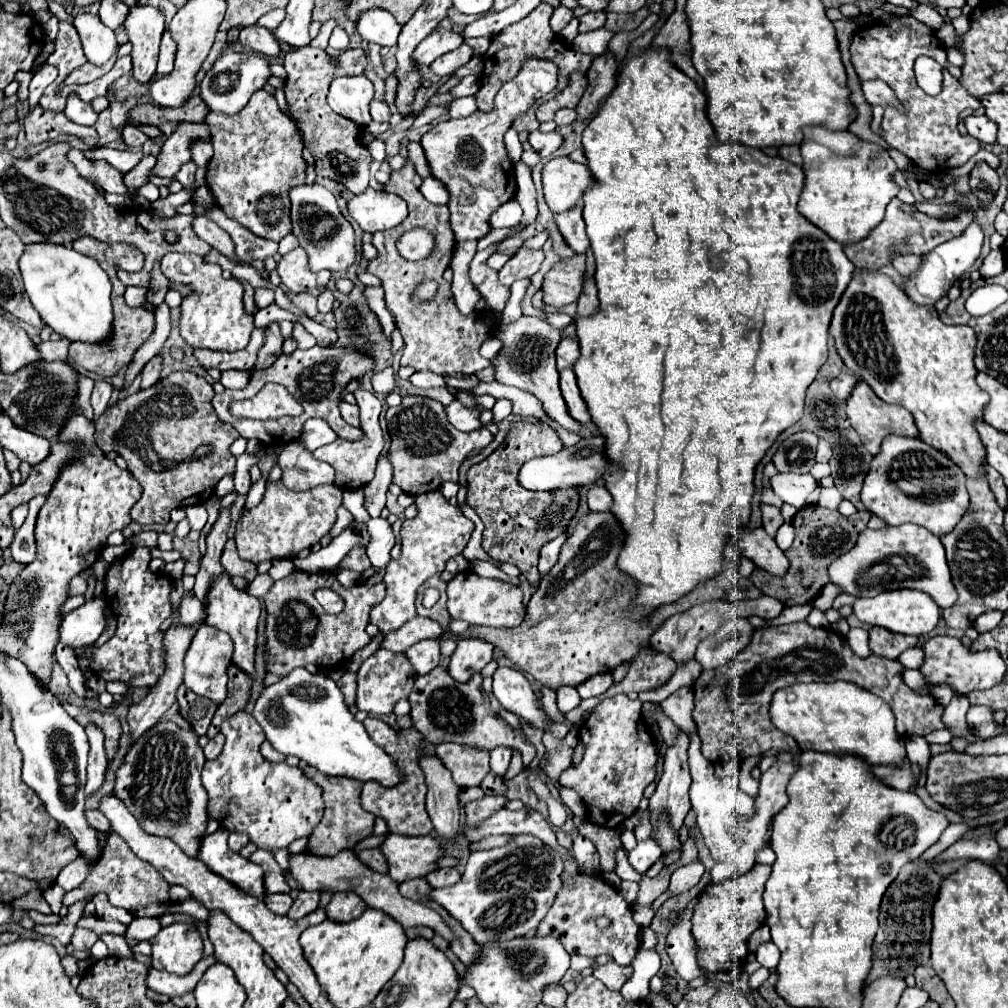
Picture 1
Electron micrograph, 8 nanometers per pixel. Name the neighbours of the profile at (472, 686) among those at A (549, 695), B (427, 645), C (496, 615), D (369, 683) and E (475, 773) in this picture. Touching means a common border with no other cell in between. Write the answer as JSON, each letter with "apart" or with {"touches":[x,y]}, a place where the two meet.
{"A":"apart","B":{"touches":[429,672]},"C":"apart","D":{"touches":[412,687]},"E":{"touches":[463,744]}}

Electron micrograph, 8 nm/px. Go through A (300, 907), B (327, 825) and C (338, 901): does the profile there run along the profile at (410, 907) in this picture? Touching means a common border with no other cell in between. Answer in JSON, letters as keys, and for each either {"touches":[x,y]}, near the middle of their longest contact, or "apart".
{"A":{"touches":[311,890]},"B":{"touches":[326,856]},"C":{"touches":[355,893]}}

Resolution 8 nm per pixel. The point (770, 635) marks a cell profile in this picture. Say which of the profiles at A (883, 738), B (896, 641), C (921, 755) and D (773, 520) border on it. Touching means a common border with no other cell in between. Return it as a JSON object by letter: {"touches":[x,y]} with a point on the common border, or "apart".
{"A":{"touches":[845,681]},"B":{"touches":[884,657]},"C":{"touches":[914,735]},"D":"apart"}

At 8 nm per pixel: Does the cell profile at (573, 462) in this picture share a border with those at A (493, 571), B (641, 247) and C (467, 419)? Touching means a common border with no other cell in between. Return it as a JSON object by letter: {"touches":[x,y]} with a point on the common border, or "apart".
{"A":"apart","B":{"touches":[610,458]},"C":"apart"}

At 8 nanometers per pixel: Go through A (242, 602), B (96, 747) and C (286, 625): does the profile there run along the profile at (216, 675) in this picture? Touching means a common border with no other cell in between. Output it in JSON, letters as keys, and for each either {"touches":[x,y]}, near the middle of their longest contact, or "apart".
{"A":{"touches":[224,632]},"B":"apart","C":"apart"}

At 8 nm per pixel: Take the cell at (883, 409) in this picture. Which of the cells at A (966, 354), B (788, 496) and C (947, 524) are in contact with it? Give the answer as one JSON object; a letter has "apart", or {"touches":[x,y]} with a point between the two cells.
{"A":{"touches":[892,403]},"B":"apart","C":{"touches":[894,434]}}

